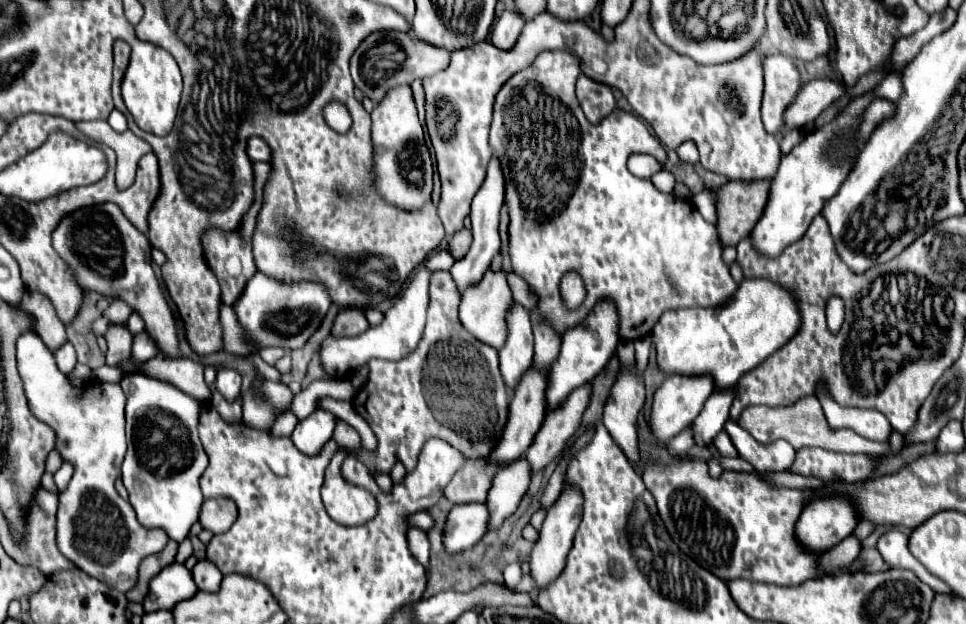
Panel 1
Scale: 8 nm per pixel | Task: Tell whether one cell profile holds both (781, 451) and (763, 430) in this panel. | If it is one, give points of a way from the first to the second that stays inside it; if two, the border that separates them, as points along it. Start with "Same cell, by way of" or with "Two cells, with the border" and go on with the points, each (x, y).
Two cells, with the border (740, 424), (761, 445), (770, 445), (778, 440), (787, 440), (796, 450)

